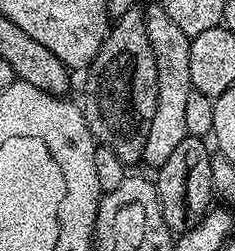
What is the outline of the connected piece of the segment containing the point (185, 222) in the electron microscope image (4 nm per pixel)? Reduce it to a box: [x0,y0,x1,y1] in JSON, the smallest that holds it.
[157,137,215,232]

